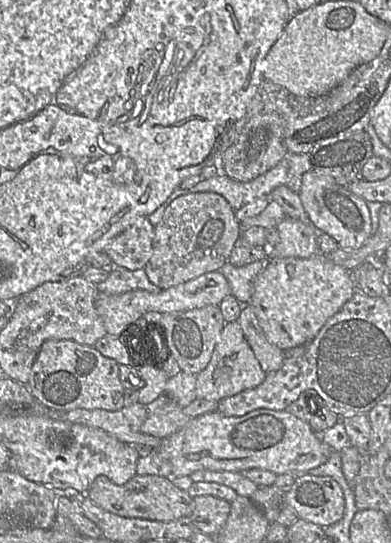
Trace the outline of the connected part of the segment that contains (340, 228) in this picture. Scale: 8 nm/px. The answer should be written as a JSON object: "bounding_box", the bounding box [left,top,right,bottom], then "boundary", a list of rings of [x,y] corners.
{"bounding_box":[298,171,372,249],"boundary":[[[308,171],[301,175],[302,185],[298,193],[310,222],[330,235],[341,249],[357,249],[372,234],[371,217],[367,202],[338,184],[332,177]]]}

